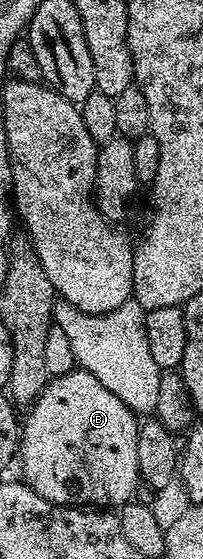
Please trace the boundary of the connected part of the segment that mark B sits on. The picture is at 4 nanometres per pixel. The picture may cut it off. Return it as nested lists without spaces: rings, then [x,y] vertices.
[[[79,368],[53,377],[48,387],[27,407],[26,414],[28,419],[23,419],[20,432],[18,462],[24,465],[23,481],[34,488],[38,496],[56,506],[81,508],[120,508],[133,501],[135,494],[132,493],[141,485],[138,468],[140,422],[132,409],[122,404],[102,380]]]

